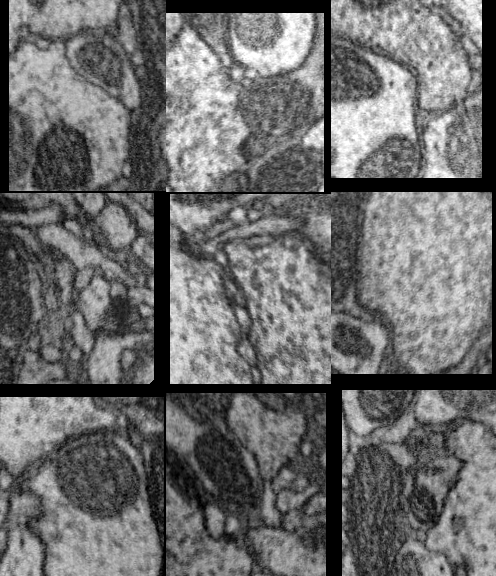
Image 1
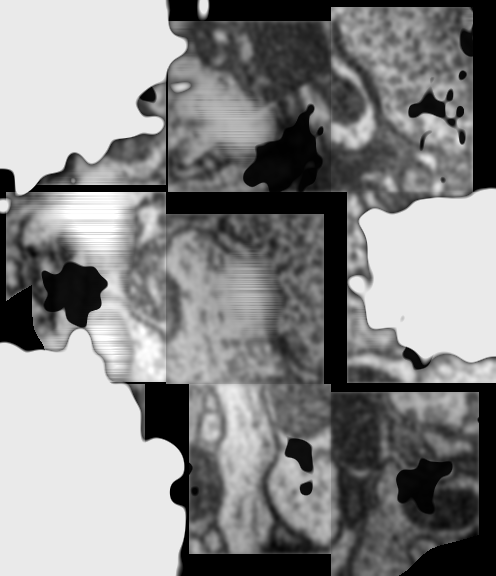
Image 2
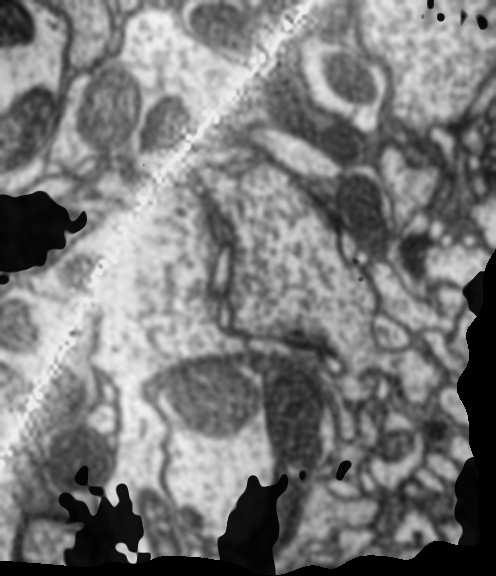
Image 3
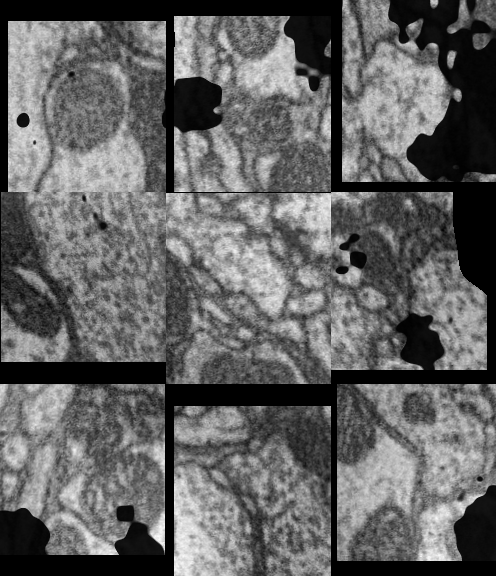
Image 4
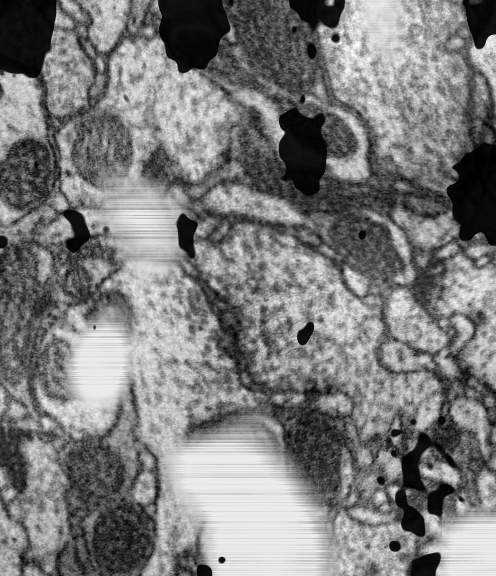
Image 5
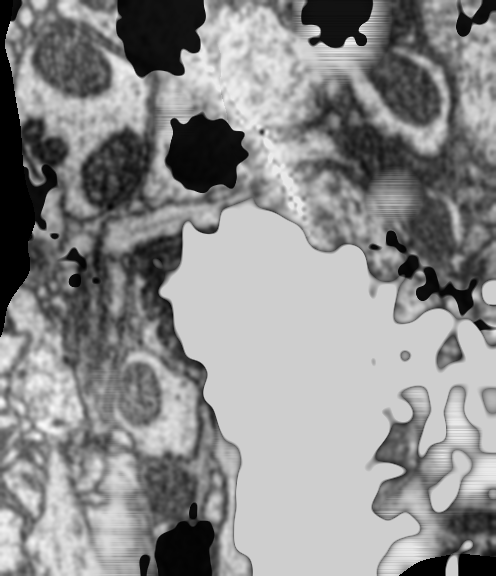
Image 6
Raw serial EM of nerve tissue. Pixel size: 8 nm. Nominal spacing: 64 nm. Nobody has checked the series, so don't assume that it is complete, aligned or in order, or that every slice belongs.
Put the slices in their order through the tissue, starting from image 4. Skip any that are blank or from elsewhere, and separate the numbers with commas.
4, 2, 6, 5, 3, 1

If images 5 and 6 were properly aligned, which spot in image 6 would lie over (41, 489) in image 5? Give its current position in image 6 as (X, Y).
(112, 491)

